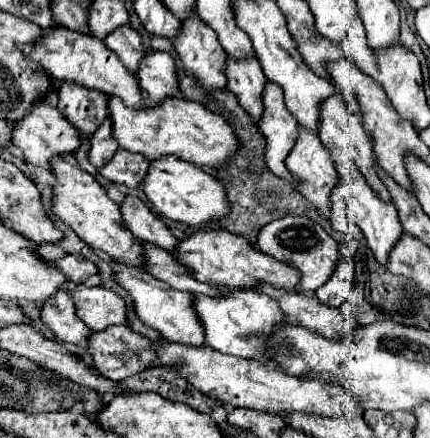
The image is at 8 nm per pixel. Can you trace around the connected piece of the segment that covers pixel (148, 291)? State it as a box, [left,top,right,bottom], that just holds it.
[113,262,205,346]

